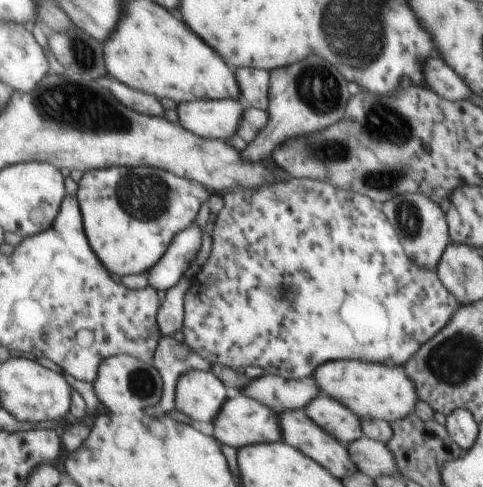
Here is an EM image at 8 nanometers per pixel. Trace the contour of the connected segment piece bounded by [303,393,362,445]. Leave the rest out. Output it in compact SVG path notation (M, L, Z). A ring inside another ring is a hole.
M320 393L304 405L304 413L311 422L322 427L341 444L348 445L362 436L359 418L336 399Z

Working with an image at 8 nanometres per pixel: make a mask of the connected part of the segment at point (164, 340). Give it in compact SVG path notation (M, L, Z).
M162 335L157 344L157 351L151 360L160 374L161 398L159 402L143 409L145 417L151 415L158 419L175 409L174 390L177 379L188 370L209 371L211 365L191 350L184 342L175 341L172 337Z

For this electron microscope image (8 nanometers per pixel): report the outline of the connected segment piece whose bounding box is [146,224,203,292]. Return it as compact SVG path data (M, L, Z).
M194 224L179 232L165 256L147 271L147 286L156 291L161 290L161 292L175 286L185 274L189 262L195 258L202 232Z

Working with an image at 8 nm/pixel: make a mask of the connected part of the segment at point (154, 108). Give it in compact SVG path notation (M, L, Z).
M119 81L112 82L110 90L120 103L139 114L152 117L161 117L164 114L161 103L151 94L129 88L125 83Z

